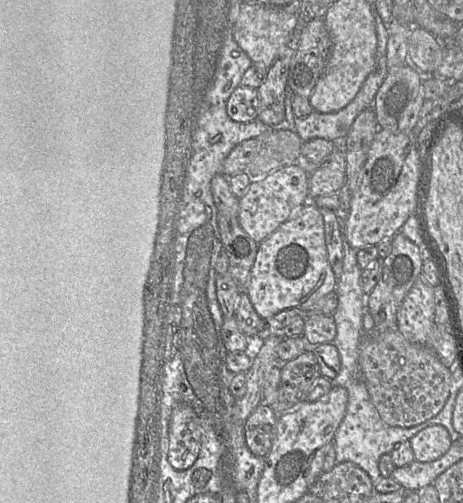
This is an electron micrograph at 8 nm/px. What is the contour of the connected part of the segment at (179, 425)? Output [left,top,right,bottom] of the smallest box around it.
[168,405,205,470]

